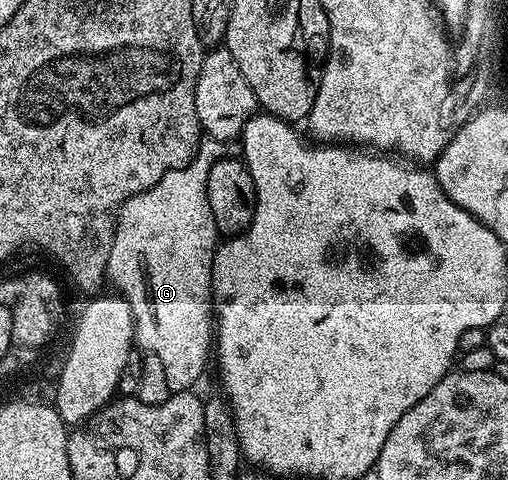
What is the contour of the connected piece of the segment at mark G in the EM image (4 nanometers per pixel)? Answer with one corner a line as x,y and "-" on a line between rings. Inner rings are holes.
203,139
191,164
164,174
156,186
128,198
118,212
118,225
108,254
106,275
132,310
137,347
161,359
171,393
193,389
206,368
206,359
212,356
212,266
220,233
208,206
206,183
208,170
220,159
218,148
219,141

